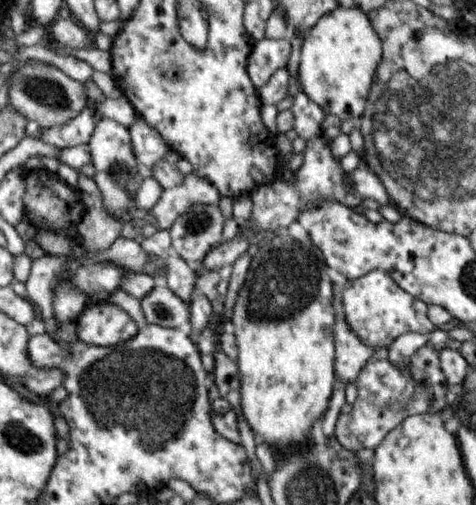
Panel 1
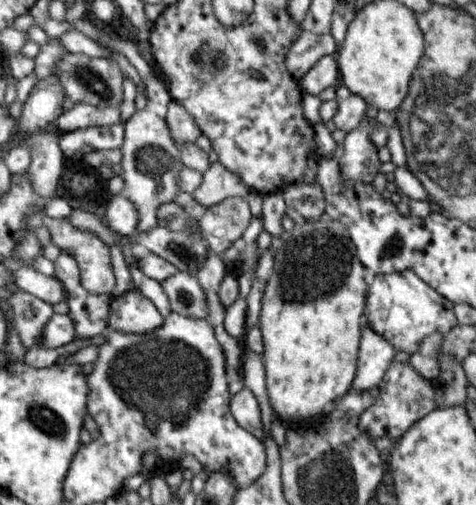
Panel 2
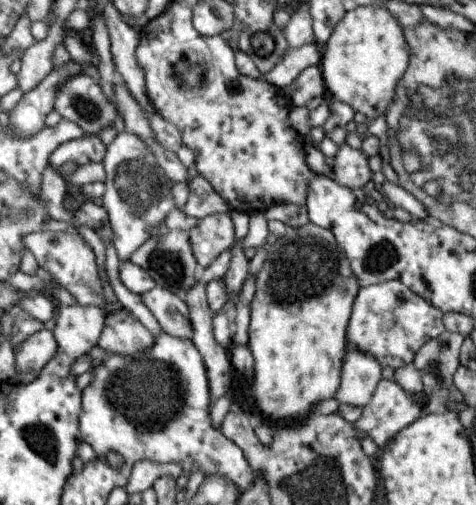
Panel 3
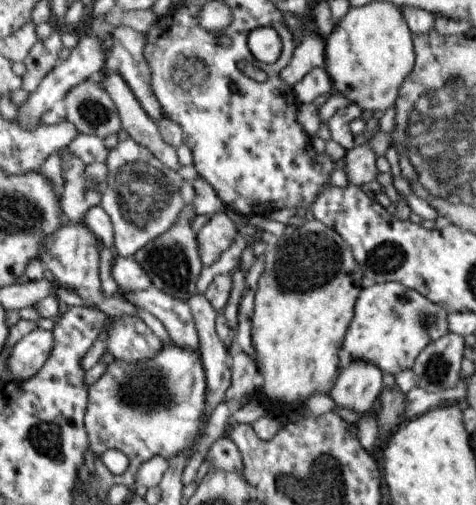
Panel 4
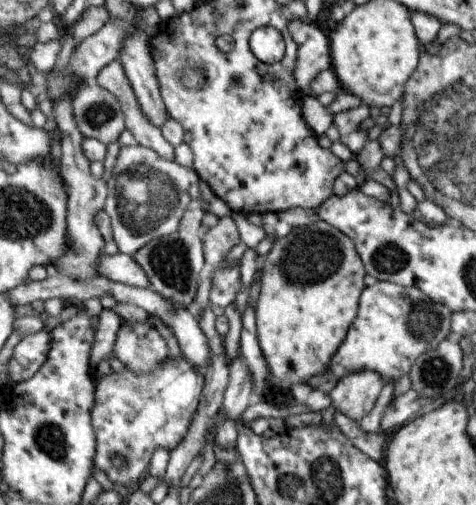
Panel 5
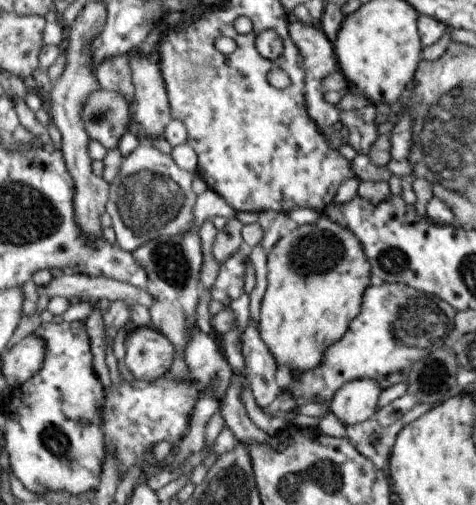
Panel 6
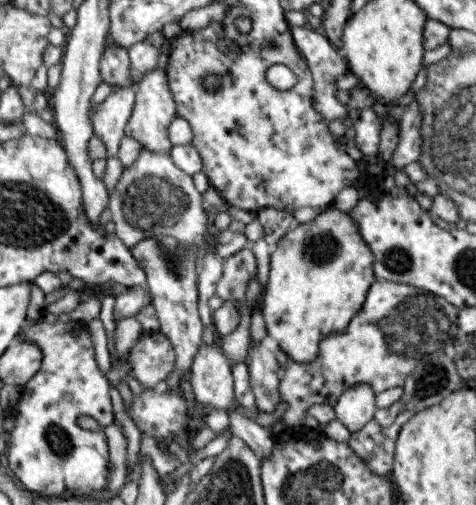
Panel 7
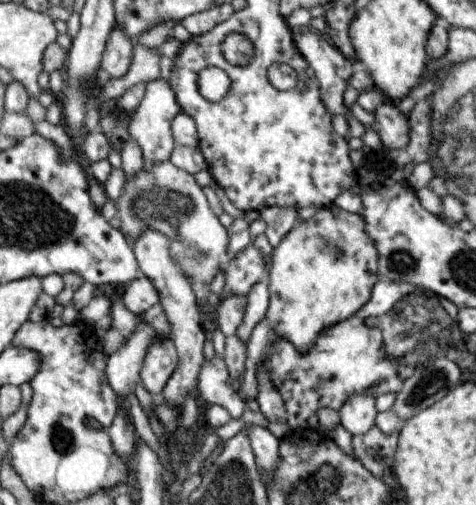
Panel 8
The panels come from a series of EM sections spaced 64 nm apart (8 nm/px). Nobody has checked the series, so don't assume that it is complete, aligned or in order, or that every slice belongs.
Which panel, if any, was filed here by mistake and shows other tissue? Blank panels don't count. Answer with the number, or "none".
none

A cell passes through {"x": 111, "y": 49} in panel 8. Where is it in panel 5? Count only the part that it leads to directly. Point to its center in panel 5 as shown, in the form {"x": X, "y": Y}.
{"x": 112, "y": 77}

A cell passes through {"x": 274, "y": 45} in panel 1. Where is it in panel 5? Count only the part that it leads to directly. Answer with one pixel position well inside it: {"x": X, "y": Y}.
{"x": 314, "y": 51}

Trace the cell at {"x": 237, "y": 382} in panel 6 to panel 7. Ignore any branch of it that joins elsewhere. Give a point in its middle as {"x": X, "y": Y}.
{"x": 262, "y": 442}

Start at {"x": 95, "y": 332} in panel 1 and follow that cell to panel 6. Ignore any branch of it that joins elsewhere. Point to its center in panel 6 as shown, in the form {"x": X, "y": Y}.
{"x": 150, "y": 355}

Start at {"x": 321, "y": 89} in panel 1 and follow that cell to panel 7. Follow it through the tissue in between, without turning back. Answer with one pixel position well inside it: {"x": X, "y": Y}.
{"x": 384, "y": 42}

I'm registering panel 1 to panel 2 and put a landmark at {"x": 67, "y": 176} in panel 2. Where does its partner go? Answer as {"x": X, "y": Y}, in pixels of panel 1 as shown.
{"x": 37, "y": 195}

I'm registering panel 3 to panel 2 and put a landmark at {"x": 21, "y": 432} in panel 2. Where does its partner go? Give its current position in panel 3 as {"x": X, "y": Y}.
{"x": 9, "y": 450}

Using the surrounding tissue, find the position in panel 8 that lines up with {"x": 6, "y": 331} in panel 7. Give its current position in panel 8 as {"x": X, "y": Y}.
{"x": 6, "y": 331}

